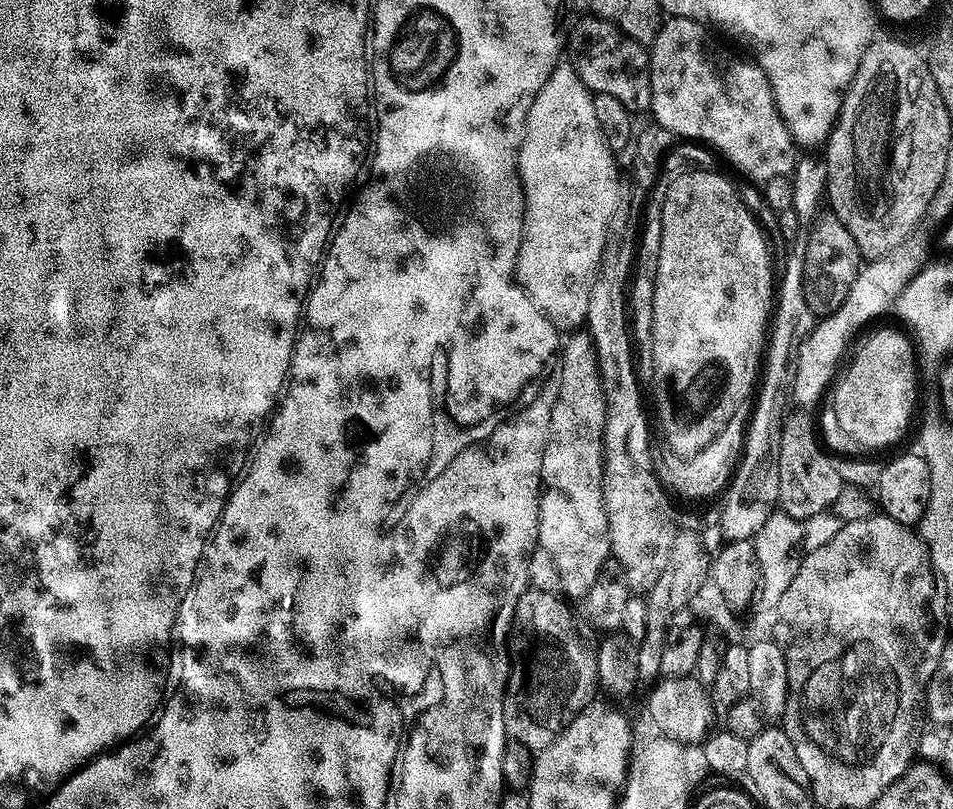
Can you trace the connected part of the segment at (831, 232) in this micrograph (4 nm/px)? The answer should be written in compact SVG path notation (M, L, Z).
M825 214L823 216L821 215L807 229L806 237L808 245L806 246L804 260L804 290L806 302L817 318L828 316L834 310L838 310L838 306L842 306L842 302L846 302L846 294L850 294L850 286L862 267L862 257L858 246L854 242L854 238L850 238L850 230L846 230L846 226L842 226L842 222L838 217L831 214Z

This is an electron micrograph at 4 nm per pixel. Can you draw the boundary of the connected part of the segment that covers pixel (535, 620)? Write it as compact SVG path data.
M529 587L527 592L518 598L516 613L512 616L512 626L510 629L510 671L508 673L508 686L504 689L504 731L508 740L522 742L522 746L533 750L543 750L549 748L564 733L568 723L571 722L583 710L593 703L598 692L598 636L591 624L583 615L578 614L567 604L567 599L561 598L554 592L543 592L534 587Z

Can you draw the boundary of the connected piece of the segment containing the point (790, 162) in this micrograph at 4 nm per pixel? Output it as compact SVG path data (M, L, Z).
M681 16L675 18L668 18L661 23L658 34L654 38L654 42L650 46L648 54L648 69L650 70L650 102L652 103L650 109L650 116L655 123L663 126L666 130L672 132L673 137L684 140L705 140L712 148L717 148L738 171L744 176L749 176L752 180L763 182L770 178L778 178L779 176L791 177L798 161L797 145L794 143L791 134L788 133L788 128L784 124L783 118L780 116L780 111L776 108L774 96L772 94L772 87L766 78L759 64L749 62L747 64L744 60L731 60L728 56L723 56L722 53L716 49L716 44L711 40L709 29L703 24L687 20Z

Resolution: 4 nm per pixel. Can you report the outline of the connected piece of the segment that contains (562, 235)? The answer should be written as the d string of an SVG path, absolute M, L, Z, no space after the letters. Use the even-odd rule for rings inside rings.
M561 62L546 78L546 86L538 90L534 98L534 106L530 106L526 126L524 127L524 141L520 147L520 162L518 165L518 175L520 177L520 187L524 194L524 229L520 235L520 249L516 259L516 283L523 288L530 302L534 302L537 310L549 320L561 333L568 334L573 330L579 329L586 321L586 306L590 306L590 286L596 277L596 271L600 269L600 258L604 243L606 242L606 226L610 214L620 203L622 196L620 186L616 182L616 160L617 157L608 148L608 140L602 134L598 126L598 118L594 118L593 93L589 92L587 86L578 78L576 71L572 69L571 63Z

